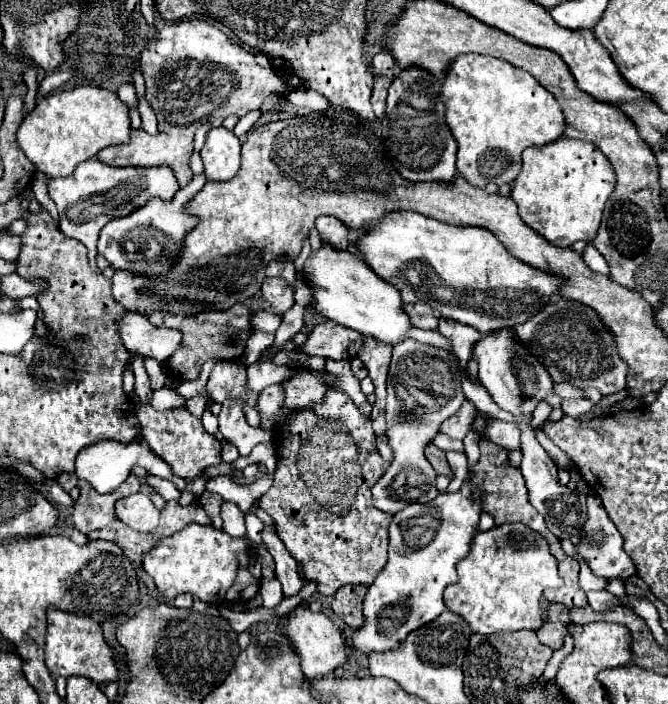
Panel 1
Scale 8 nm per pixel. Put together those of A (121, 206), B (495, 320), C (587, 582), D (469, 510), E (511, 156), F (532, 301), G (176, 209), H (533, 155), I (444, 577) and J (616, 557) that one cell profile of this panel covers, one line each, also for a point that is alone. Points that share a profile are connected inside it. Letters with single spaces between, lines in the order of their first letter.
A
B F
C
D I
E
G
H
J

